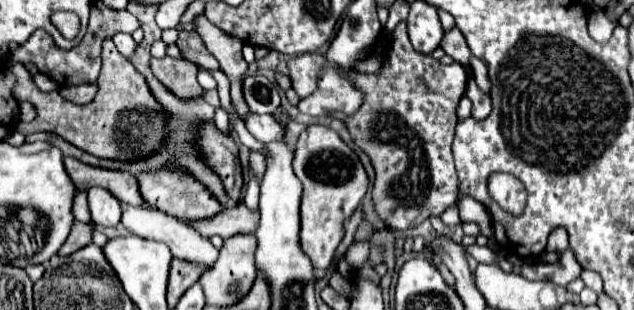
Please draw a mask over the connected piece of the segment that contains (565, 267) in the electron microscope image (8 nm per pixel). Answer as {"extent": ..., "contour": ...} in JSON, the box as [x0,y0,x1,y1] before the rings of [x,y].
{"extent":[519,250,583,286],"contour":[[[565,250],[557,264],[545,264],[545,262],[523,264],[519,274],[527,280],[547,280],[547,282],[553,282],[557,286],[567,286],[571,280],[579,278],[581,270],[583,268],[577,264],[571,250]]]}

